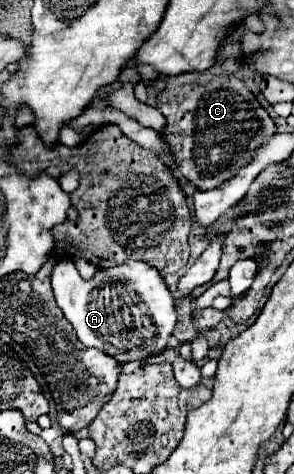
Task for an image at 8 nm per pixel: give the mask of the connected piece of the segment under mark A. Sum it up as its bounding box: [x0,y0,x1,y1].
[52,261,176,363]

